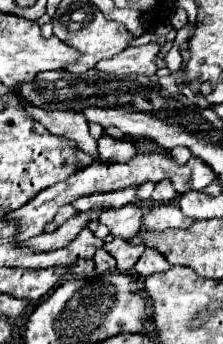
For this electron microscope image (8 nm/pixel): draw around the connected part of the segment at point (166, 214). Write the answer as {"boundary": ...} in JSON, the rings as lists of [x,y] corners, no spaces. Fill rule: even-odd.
{"boundary":[[[157,204],[143,214],[143,226],[147,230],[167,230],[167,228],[189,228],[193,218],[187,218],[179,206]]]}

